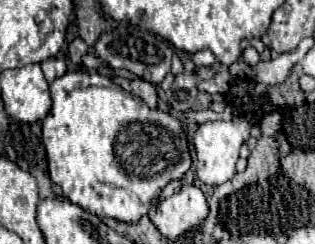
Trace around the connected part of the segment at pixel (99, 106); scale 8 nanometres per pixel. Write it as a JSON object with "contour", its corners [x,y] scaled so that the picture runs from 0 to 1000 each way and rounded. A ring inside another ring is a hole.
{"contour":[[[257,287],[213,291],[203,311],[178,320],[159,344],[165,443],[133,500],[133,590],[152,639],[152,713],[171,754],[197,770],[203,811],[248,836],[267,861],[298,869],[305,885],[362,893],[400,918],[432,918],[457,877],[470,877],[476,844],[502,828],[502,795],[514,770],[495,770],[495,820],[457,828],[419,770],[451,770],[470,754],[527,762],[546,738],[584,738],[590,705],[610,680],[597,566],[565,484],[502,443],[470,443],[457,410],[419,393],[356,328],[317,299],[270,303]],[[451,598],[495,598],[508,631],[476,656],[444,631],[463,615]]]}

